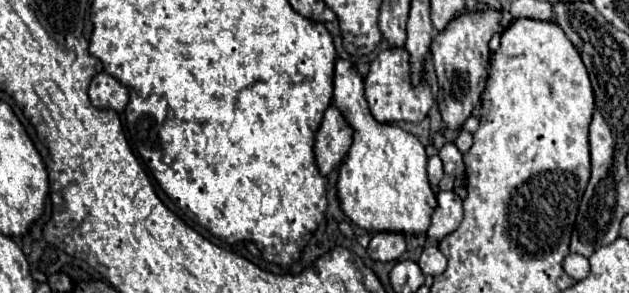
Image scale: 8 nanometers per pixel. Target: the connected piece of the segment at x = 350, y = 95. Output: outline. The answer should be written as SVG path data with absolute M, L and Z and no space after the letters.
M337 59L333 77L332 105L352 127L352 145L338 169L338 201L354 225L368 231L426 233L436 207L436 197L426 175L424 145L392 123L376 121L366 105L362 77L345 59Z

